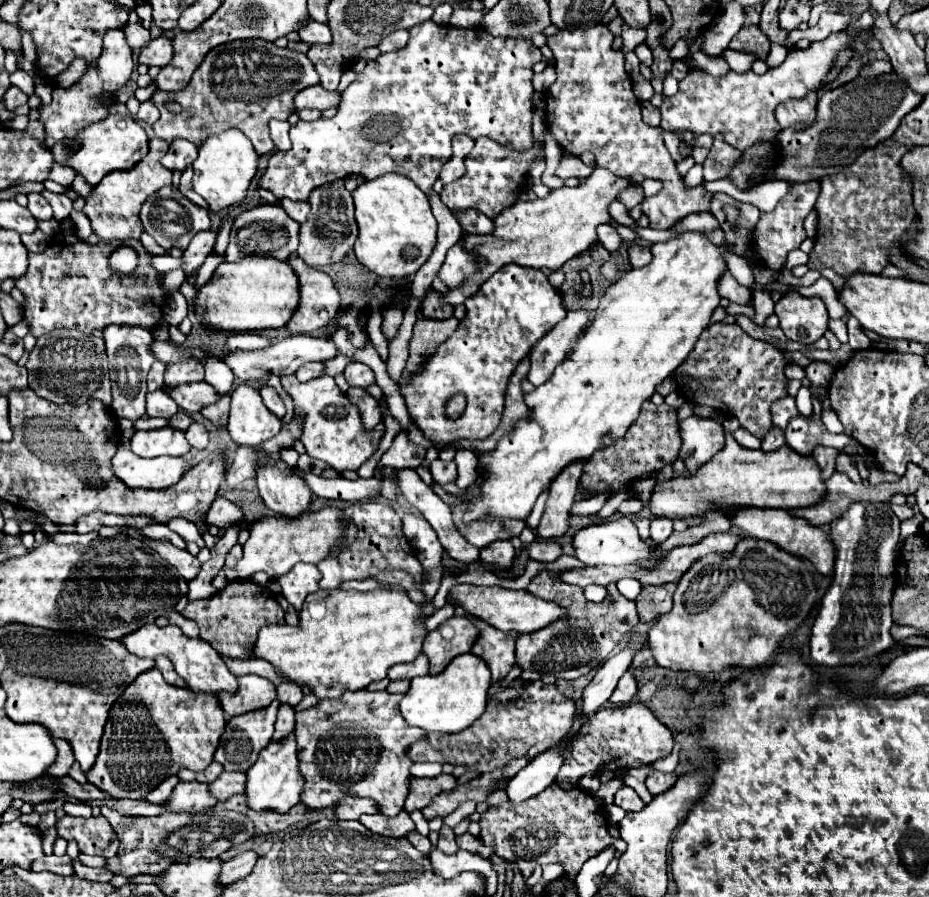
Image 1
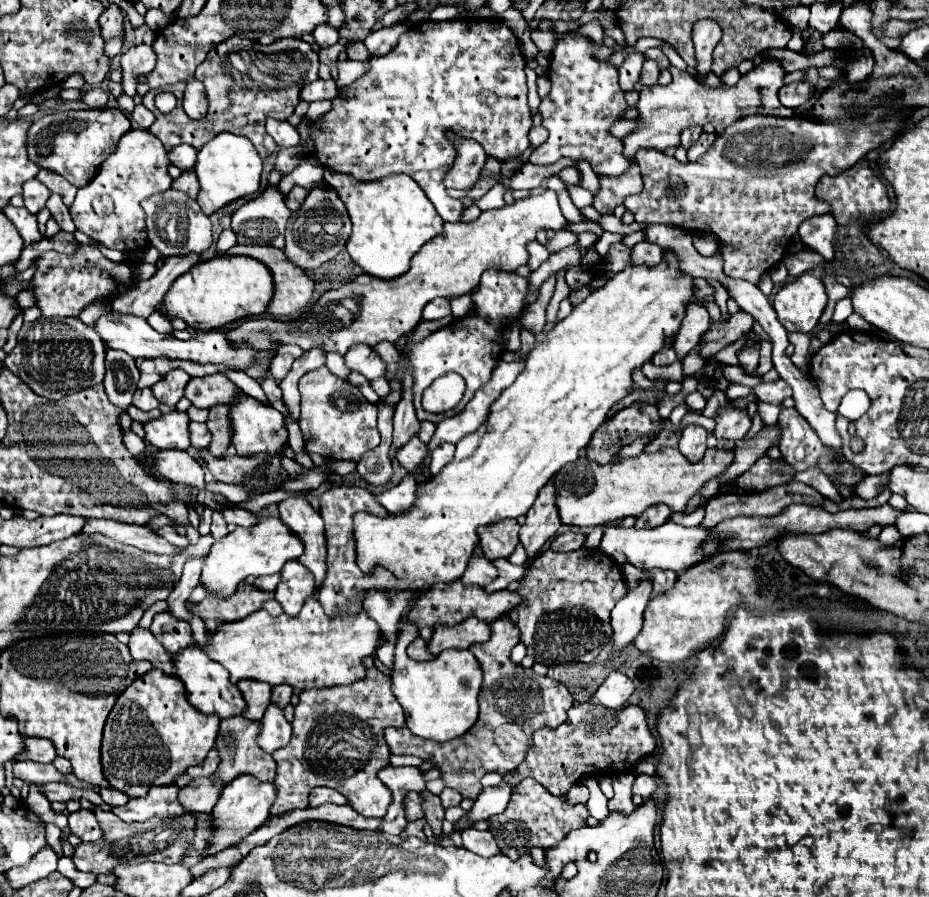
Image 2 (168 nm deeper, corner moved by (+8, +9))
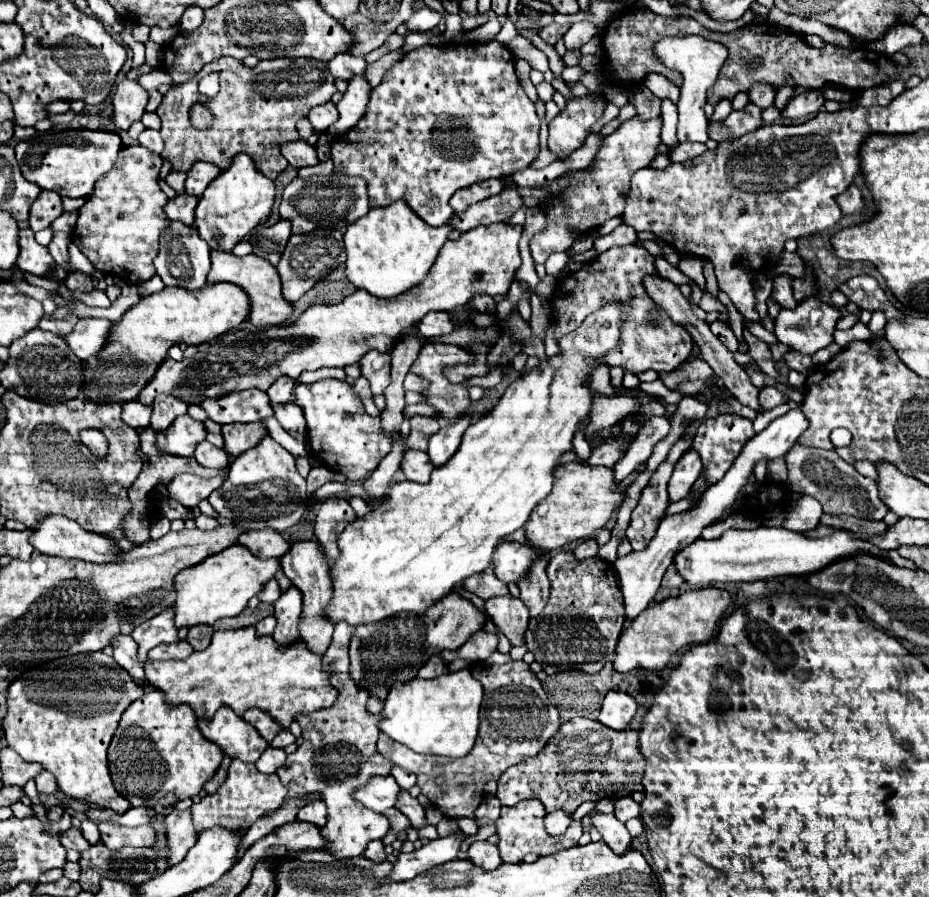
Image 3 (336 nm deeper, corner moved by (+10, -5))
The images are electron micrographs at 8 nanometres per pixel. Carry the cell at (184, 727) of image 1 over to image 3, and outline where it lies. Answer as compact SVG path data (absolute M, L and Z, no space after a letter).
M149 688L141 698L137 698L125 712L119 722L119 728L109 744L109 772L115 784L115 790L131 802L131 806L149 806L149 808L163 808L175 804L185 798L193 798L203 790L203 782L209 780L217 766L223 760L223 752L217 744L209 742L195 724L195 712L191 706L169 706L165 694L161 690Z

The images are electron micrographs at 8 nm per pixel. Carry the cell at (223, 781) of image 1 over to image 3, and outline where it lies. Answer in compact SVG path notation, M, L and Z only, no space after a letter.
M173 810L165 816L165 828L167 828L167 840L171 846L169 862L177 864L181 858L185 858L187 850L197 842L197 828L193 826L191 812L189 810Z

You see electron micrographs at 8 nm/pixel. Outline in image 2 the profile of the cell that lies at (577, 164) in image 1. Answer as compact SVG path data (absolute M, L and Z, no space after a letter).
M563 158L563 160L559 160L555 164L549 164L549 166L537 166L537 164L527 162L525 166L521 166L515 172L515 176L511 178L509 188L511 190L531 190L531 188L537 188L537 186L541 186L543 178L559 174L559 170L563 170L565 166L575 166L575 162L569 160L569 158Z

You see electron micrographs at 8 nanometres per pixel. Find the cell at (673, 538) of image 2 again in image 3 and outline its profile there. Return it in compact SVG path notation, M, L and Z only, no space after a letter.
M759 526L755 530L727 530L717 540L697 538L673 556L673 566L687 584L713 586L719 582L753 582L781 576L805 576L829 566L829 562L835 562L837 558L845 558L857 552L869 552L889 560L885 552L865 546L865 542L845 532L825 538L807 538L785 528Z

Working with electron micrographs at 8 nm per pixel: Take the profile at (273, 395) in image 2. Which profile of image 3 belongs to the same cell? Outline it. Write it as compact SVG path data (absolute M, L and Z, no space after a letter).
M295 402L289 404L273 404L275 418L279 424L297 440L305 440L305 418L301 414L301 408Z

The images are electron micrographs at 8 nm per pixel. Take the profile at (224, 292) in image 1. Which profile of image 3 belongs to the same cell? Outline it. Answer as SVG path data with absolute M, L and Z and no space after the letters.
M231 282L205 284L199 290L185 288L163 288L157 294L141 298L129 308L121 322L113 324L113 342L101 350L101 358L85 360L85 386L79 398L99 402L127 402L135 400L139 390L153 378L157 366L165 360L167 350L173 344L205 344L225 332L237 328L249 318L249 296L247 292Z

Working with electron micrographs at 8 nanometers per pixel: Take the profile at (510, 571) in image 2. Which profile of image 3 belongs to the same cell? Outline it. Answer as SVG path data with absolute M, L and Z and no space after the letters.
M505 594L503 598L489 598L485 610L497 628L511 640L511 644L523 644L523 632L529 622L529 608L521 598Z

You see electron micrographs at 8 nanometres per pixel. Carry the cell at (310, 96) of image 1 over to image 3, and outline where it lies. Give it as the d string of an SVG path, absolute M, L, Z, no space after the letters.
M325 102L315 106L307 118L315 130L327 130L337 120L337 108L333 102Z

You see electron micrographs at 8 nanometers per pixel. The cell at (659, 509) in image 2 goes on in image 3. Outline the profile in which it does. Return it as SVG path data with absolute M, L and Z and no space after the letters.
M689 430L671 448L667 460L657 468L657 472L651 478L653 486L649 486L649 490L643 490L639 504L632 511L629 528L627 528L627 538L633 550L645 550L647 544L653 540L657 526L661 524L661 518L665 516L667 506L669 506L667 485L673 466L683 456L683 452L691 448L691 438L693 438L693 430Z

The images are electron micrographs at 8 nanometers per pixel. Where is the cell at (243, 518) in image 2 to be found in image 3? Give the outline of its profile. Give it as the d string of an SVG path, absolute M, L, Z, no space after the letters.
M245 530L239 534L237 538L239 544L249 546L249 550L253 554L257 554L259 558L281 558L287 550L289 550L289 542L275 530Z

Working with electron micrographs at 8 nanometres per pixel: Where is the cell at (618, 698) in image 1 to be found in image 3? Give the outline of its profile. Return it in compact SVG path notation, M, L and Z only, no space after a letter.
M611 690L603 700L601 714L597 720L613 730L625 730L631 718L635 716L635 710L637 710L637 702L627 692Z

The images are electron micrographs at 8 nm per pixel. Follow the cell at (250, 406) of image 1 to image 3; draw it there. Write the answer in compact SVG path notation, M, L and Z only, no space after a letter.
M271 436L261 438L255 448L237 456L229 466L229 478L225 486L217 488L209 496L211 506L221 516L235 520L235 526L243 530L273 528L277 532L283 532L303 518L305 500L305 480L295 470L295 458Z

